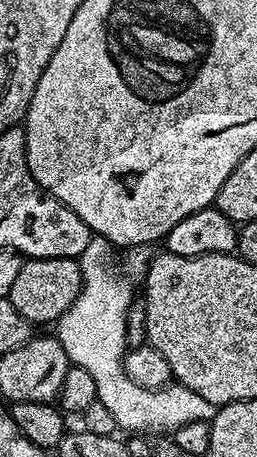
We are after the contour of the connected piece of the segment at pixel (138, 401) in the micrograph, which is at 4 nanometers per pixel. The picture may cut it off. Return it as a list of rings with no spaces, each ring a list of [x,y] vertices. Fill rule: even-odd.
[[[94,237],[80,254],[80,291],[70,309],[66,309],[54,324],[55,338],[60,340],[69,364],[86,369],[90,377],[94,377],[99,406],[104,406],[112,414],[113,421],[125,433],[175,433],[190,421],[211,420],[214,414],[212,403],[198,397],[198,393],[179,385],[147,391],[124,372],[120,347],[122,329],[127,325],[128,307],[134,300],[132,278],[145,274],[150,255],[144,249],[129,250],[119,268],[115,254],[112,244],[99,237]]]

